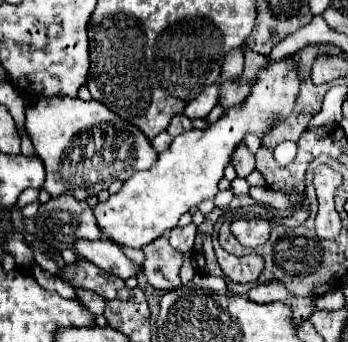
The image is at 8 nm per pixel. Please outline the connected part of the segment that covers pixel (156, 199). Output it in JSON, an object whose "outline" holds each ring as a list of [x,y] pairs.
{"outline":[[[286,55],[278,61],[272,59],[270,65],[262,67],[256,75],[256,81],[252,85],[250,95],[224,111],[224,115],[210,127],[206,129],[192,129],[186,131],[178,137],[174,137],[172,145],[158,155],[156,163],[148,169],[148,171],[138,171],[134,177],[130,177],[128,181],[124,181],[122,189],[114,195],[110,195],[108,201],[102,201],[94,207],[94,215],[98,221],[98,227],[118,245],[128,245],[128,247],[136,247],[142,249],[144,245],[152,243],[156,237],[160,237],[162,233],[174,229],[178,225],[178,219],[190,209],[200,205],[206,199],[214,199],[218,193],[218,183],[224,177],[224,169],[232,159],[234,149],[246,139],[248,133],[256,135],[258,139],[264,139],[264,135],[268,135],[274,127],[276,121],[284,121],[286,117],[290,117],[296,99],[298,99],[298,91],[300,91],[300,75],[298,75],[298,63],[294,61],[292,55]]]}

